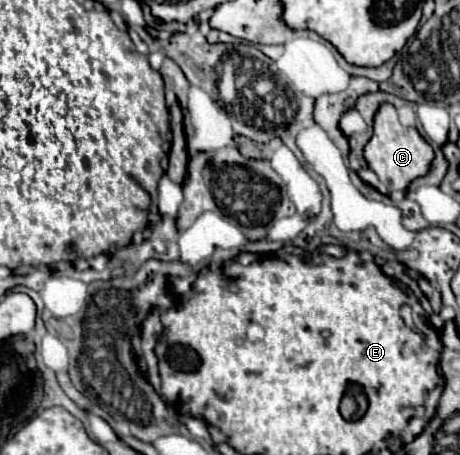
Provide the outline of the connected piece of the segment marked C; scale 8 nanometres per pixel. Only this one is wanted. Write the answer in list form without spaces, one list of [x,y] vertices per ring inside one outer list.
[[[380,106],[376,112],[374,120],[374,136],[364,148],[364,158],[368,160],[368,166],[378,174],[380,182],[392,192],[404,192],[408,186],[430,172],[432,160],[434,160],[434,150],[432,146],[420,136],[416,128],[406,128],[398,120],[398,112],[394,106]]]

